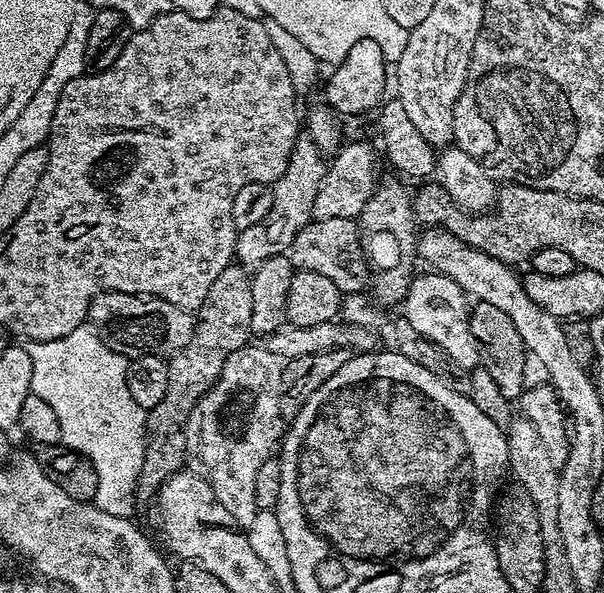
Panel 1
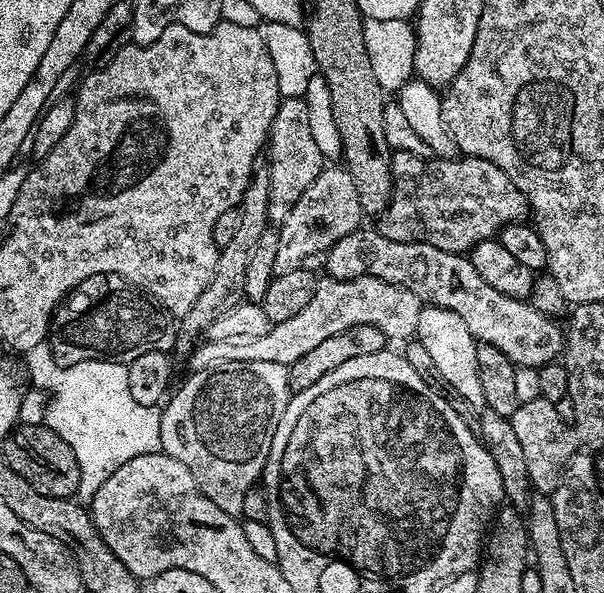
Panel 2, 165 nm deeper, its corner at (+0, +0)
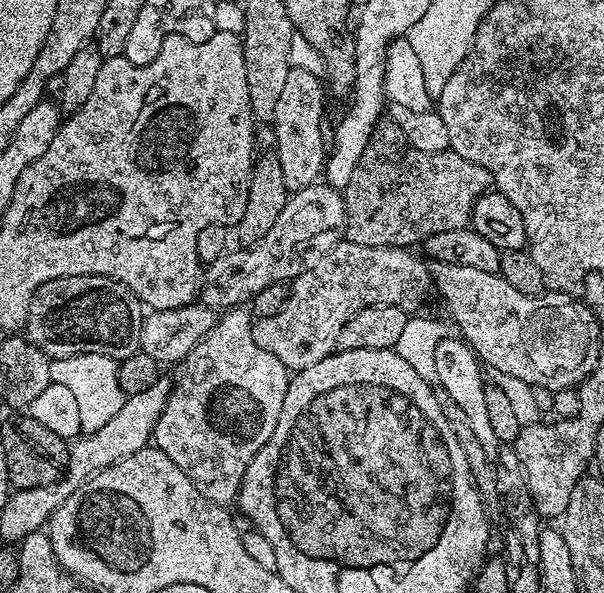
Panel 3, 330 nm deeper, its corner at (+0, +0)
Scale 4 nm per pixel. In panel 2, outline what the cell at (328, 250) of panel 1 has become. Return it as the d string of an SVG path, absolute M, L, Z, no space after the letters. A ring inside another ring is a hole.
M358 226L328 248L322 268L336 280L377 276L382 282L410 290L425 305L454 310L477 342L498 346L512 364L521 368L543 369L543 364L563 353L566 332L555 319L540 313L528 300L510 298L494 290L474 270L471 259L459 252L438 250L438 246L418 242L394 242L375 227Z

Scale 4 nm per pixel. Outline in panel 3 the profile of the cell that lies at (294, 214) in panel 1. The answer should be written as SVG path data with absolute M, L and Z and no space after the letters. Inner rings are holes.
M289 67L286 83L279 94L278 104L274 106L270 121L272 136L276 139L274 154L278 158L278 166L282 168L282 182L286 182L289 193L309 188L321 177L326 159L326 132L324 136L324 128L320 125L324 114L324 96L326 97L326 88L321 77L309 74L306 70Z

